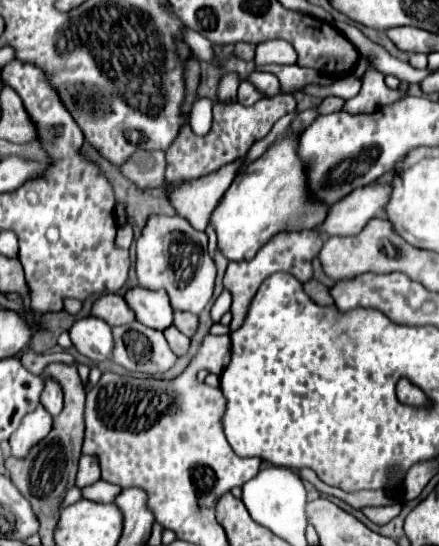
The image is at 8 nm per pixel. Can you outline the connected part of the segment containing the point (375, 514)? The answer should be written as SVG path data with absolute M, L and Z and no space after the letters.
M397 501L391 505L379 507L364 507L362 513L376 525L384 525L398 516L402 510L402 502Z

